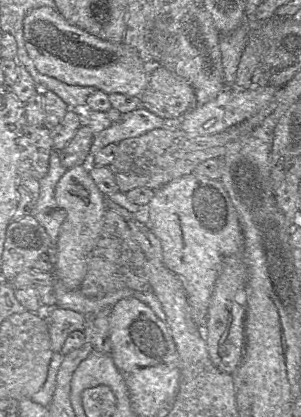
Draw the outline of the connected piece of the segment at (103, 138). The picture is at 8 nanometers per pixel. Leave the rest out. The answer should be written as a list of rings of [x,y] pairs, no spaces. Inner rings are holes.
[[[139,105],[137,109],[129,113],[122,114],[121,118],[117,122],[112,123],[107,129],[97,134],[93,134],[93,142],[89,154],[89,164],[90,159],[94,156],[94,154],[109,144],[118,144],[122,140],[137,137],[155,129],[178,129],[179,122],[180,118],[164,119],[151,113],[143,106]]]

